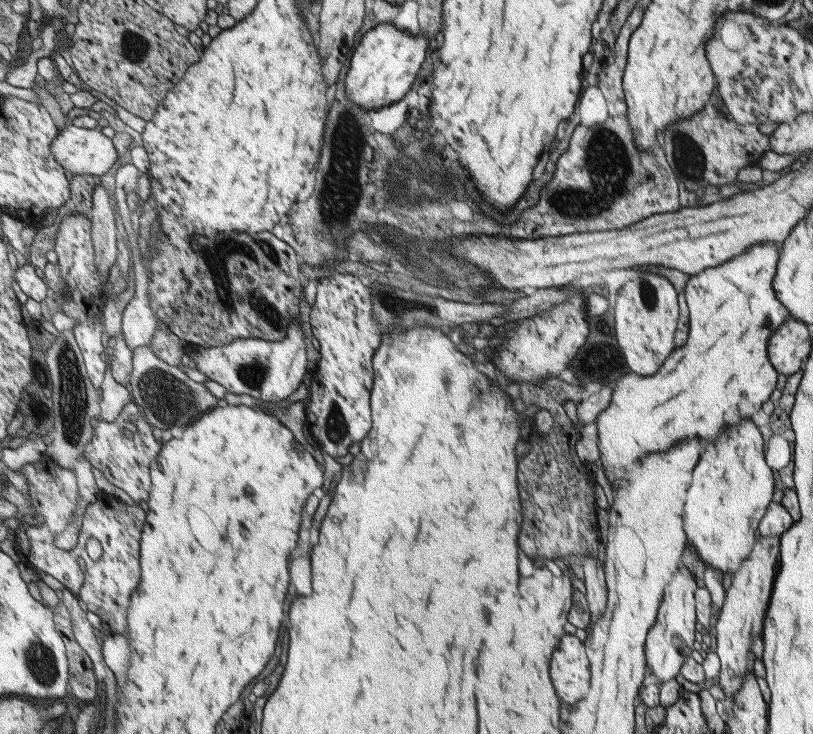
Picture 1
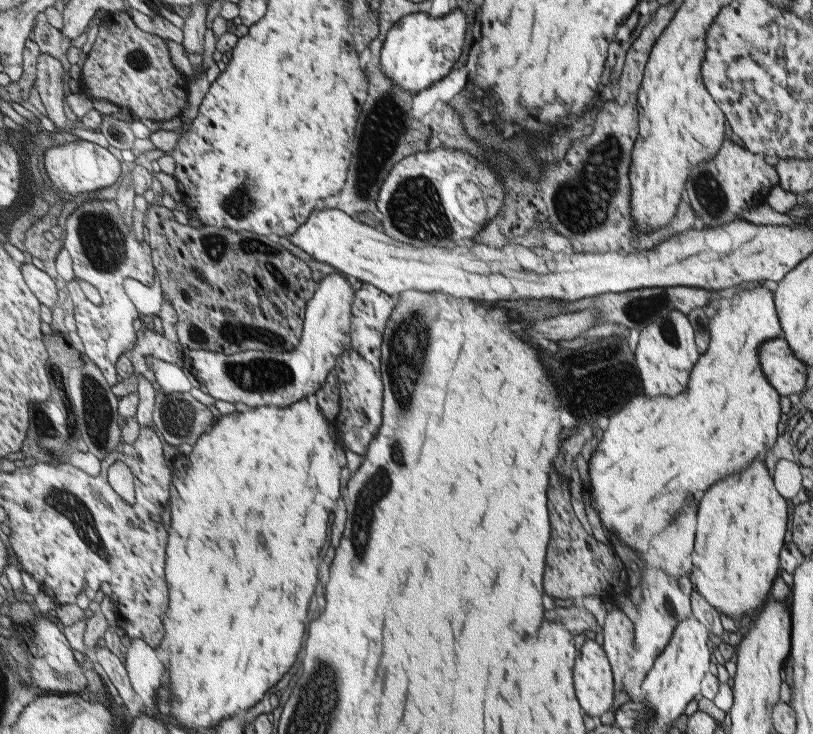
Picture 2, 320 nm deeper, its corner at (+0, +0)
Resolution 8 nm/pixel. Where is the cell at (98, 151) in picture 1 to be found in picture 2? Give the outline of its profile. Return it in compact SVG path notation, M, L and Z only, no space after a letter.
M78 138L70 143L49 147L44 155L46 173L53 186L74 197L93 194L95 190L113 186L121 176L121 168L123 168L121 162L120 156L110 147L104 148L95 142Z

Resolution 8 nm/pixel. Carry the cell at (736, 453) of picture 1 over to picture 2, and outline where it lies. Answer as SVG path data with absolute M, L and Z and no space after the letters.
M758 457L750 462L748 468L733 473L733 478L727 476L725 480L717 482L717 486L713 486L713 490L707 490L699 500L699 510L695 518L697 528L693 544L691 582L696 583L697 592L707 604L735 621L743 614L751 614L761 608L773 584L771 580L779 575L783 536L787 526L787 504L776 491L771 477L761 457Z

